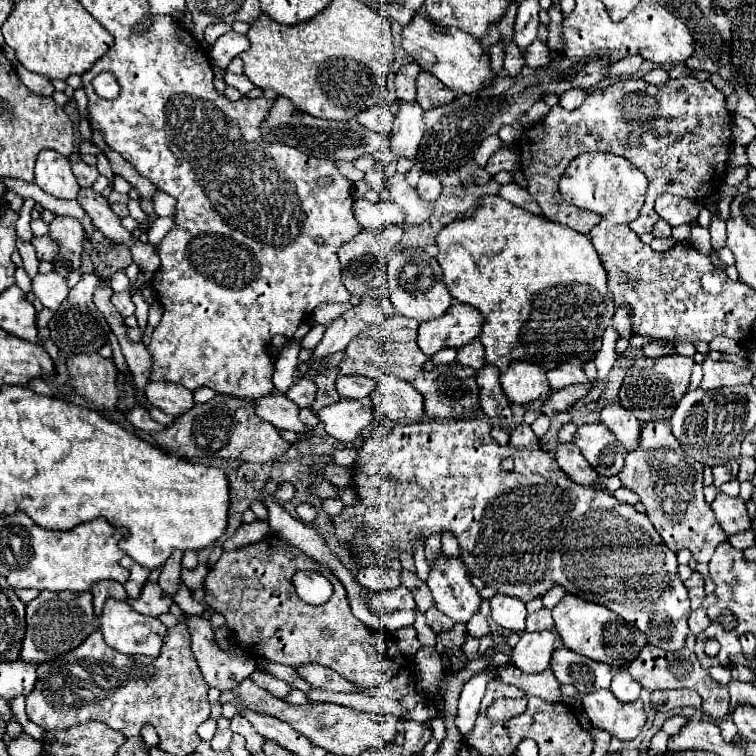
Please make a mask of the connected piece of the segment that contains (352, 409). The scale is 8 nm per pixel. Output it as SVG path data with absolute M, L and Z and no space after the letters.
M339 400L319 412L325 432L341 442L353 442L371 422L373 410L369 402Z

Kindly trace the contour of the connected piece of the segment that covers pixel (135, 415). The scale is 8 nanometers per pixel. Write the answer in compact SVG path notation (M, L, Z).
M135 404L129 412L125 412L125 420L127 420L129 424L133 424L135 428L145 430L145 432L159 432L159 430L165 428L163 424L157 424L155 420L151 420L149 412L147 412L143 406L139 406L139 404Z

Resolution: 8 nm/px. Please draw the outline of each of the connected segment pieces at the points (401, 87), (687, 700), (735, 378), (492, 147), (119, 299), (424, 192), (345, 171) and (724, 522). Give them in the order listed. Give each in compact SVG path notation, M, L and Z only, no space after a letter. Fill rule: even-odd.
M417 62L403 64L395 74L395 88L399 100L415 100L415 78L421 72Z
M677 688L677 690L657 690L651 694L651 702L659 712L673 712L679 708L701 708L701 698L695 690Z
M711 358L703 360L703 390L717 390L723 386L739 386L749 384L753 378L753 370L741 368L733 362L717 362Z
M491 136L491 138L485 138L483 140L483 144L477 148L477 152L475 152L475 160L477 160L477 164L479 166L485 166L487 164L487 160L489 160L489 156L493 154L493 152L497 152L497 150L501 150L505 144L501 142L501 138L499 136Z
M113 294L113 296L111 296L111 302L115 304L117 312L119 312L123 318L127 318L127 316L131 316L131 314L135 312L135 304L133 304L133 300L131 300L131 294Z
M421 174L419 178L419 184L417 184L417 192L423 200L427 202L435 202L441 194L441 182L437 176L433 174Z
M335 160L335 164L337 164L337 168L339 168L339 172L345 176L345 178L349 178L351 182L357 182L357 180L361 180L361 172L351 164L351 162L339 162L339 160Z
M719 492L711 504L713 512L715 512L715 518L717 522L721 524L721 528L727 532L727 534L737 534L737 532L743 532L749 528L751 520L747 516L747 508L745 508L745 502L741 498L733 498L733 496L727 496L723 492Z

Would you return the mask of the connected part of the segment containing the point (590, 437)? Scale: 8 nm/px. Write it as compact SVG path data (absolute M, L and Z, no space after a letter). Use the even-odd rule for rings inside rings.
M601 422L583 424L577 428L573 442L601 478L619 474L627 450L623 450L623 446L615 440L613 432L607 426L603 426Z

